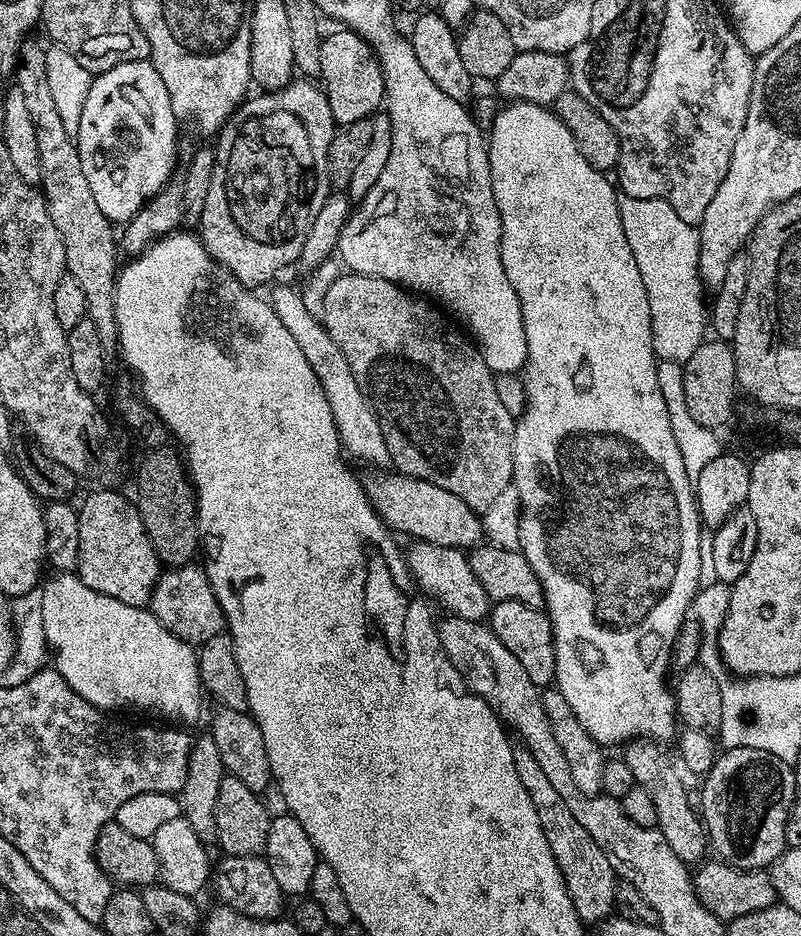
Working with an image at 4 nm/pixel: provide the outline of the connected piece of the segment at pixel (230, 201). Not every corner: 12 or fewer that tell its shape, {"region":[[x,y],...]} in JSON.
{"region":[[296,78],[232,113],[198,225],[245,288],[299,261],[338,125]]}

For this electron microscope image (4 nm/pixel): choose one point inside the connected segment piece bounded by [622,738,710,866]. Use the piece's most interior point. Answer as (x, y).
(681, 824)

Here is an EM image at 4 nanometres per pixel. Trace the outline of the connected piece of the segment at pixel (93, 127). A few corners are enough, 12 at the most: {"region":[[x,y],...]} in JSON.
{"region":[[151,59],[93,79],[74,139],[108,220],[173,179],[176,123]]}

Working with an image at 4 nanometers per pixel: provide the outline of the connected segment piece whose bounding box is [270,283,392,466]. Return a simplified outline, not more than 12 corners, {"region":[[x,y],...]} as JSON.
{"region":[[275,285],[294,334],[330,402],[343,451],[391,465],[371,400],[303,291]]}

